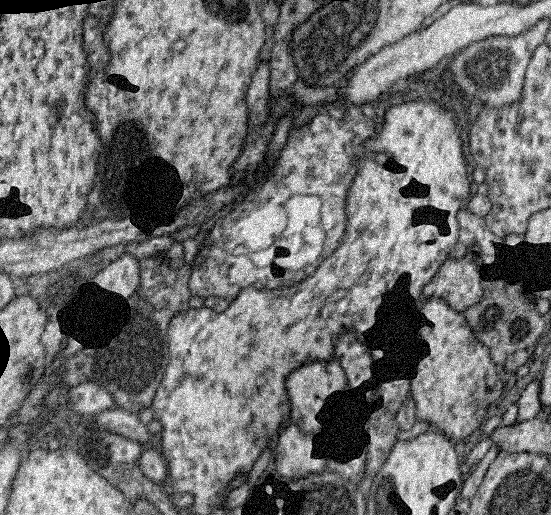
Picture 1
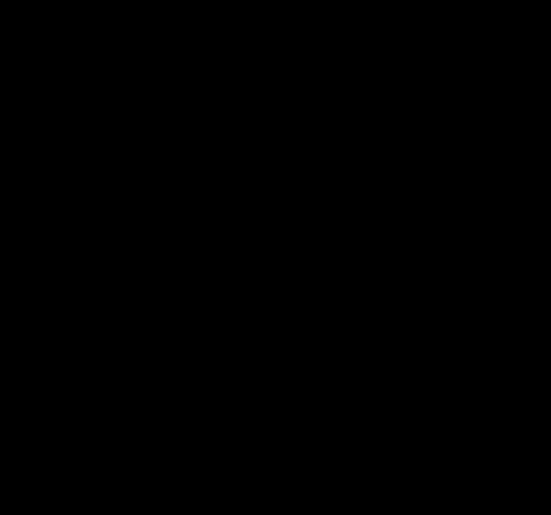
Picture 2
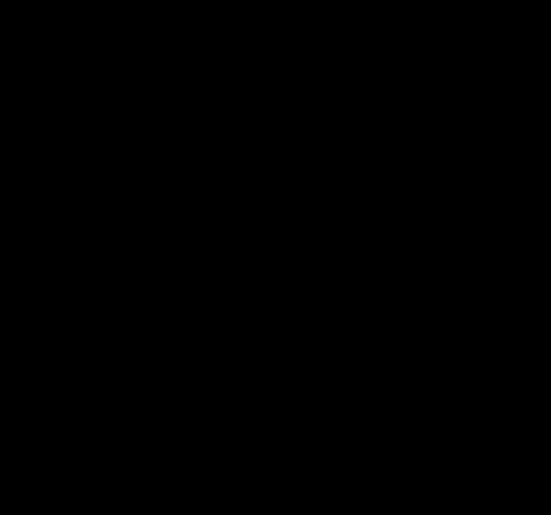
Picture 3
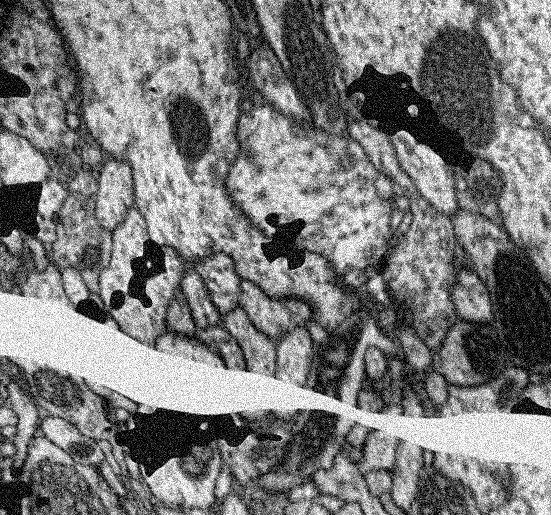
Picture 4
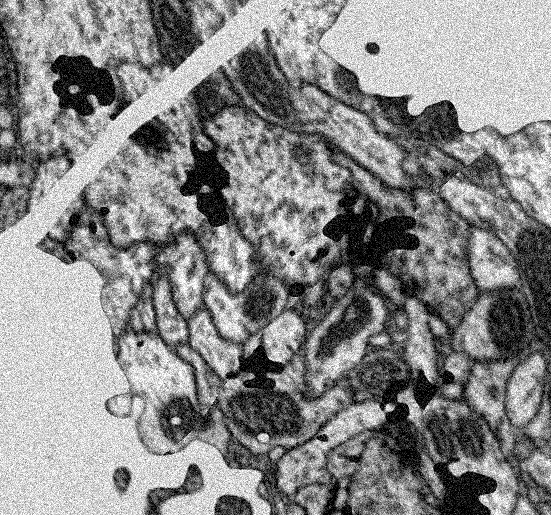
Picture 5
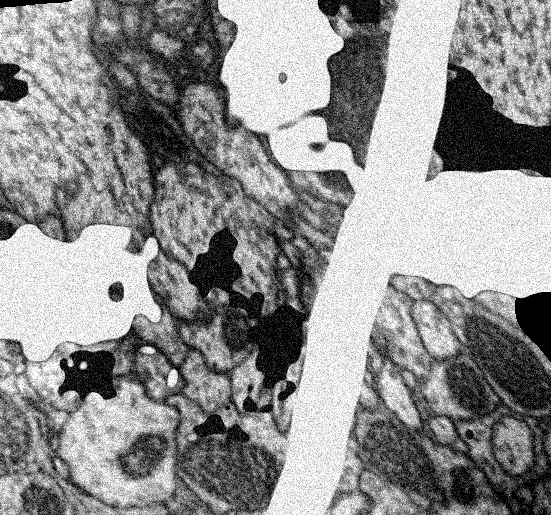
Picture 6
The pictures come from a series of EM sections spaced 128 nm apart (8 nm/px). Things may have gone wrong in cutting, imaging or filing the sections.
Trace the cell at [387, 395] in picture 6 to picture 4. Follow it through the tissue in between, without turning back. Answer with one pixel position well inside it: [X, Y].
[410, 458]

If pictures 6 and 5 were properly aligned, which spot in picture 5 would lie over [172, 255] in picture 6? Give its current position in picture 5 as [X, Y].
[231, 203]

